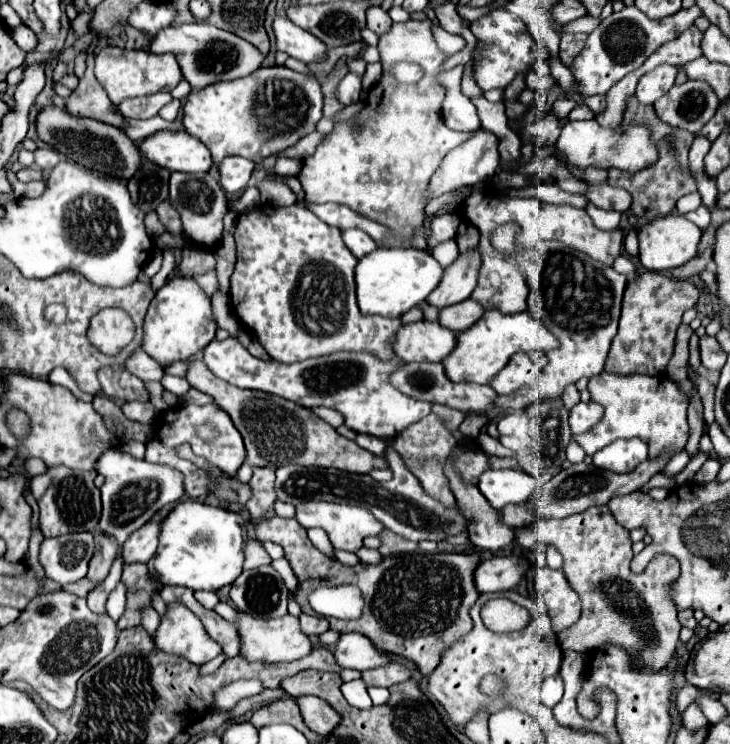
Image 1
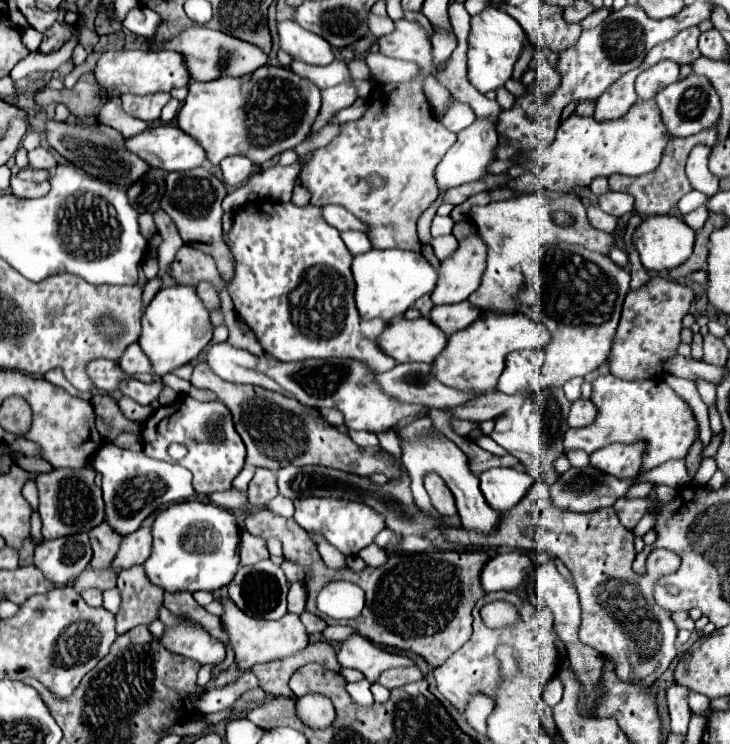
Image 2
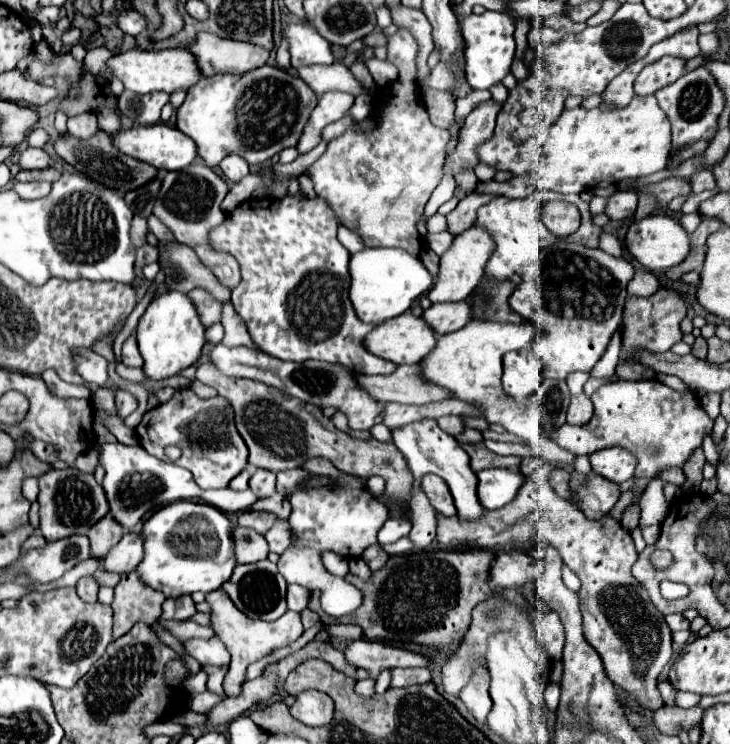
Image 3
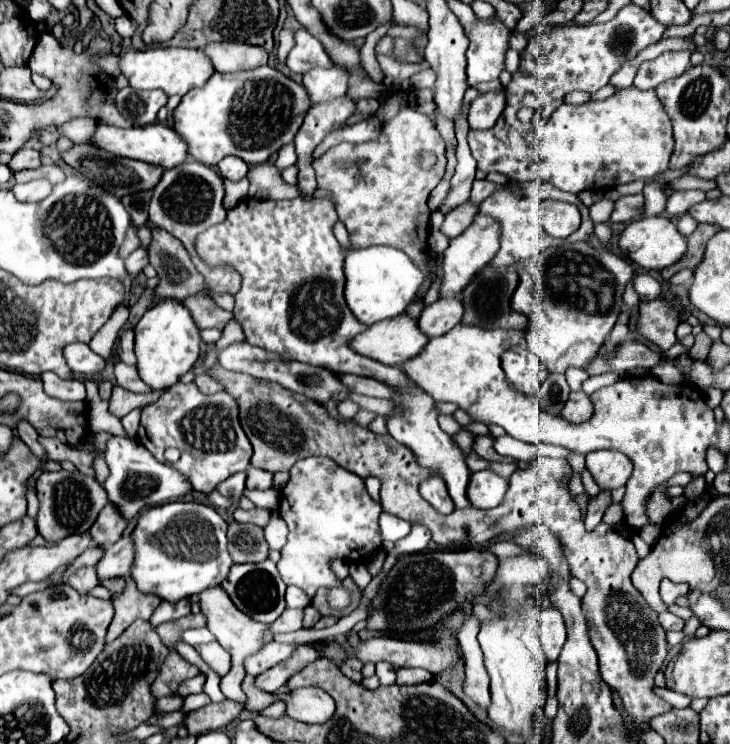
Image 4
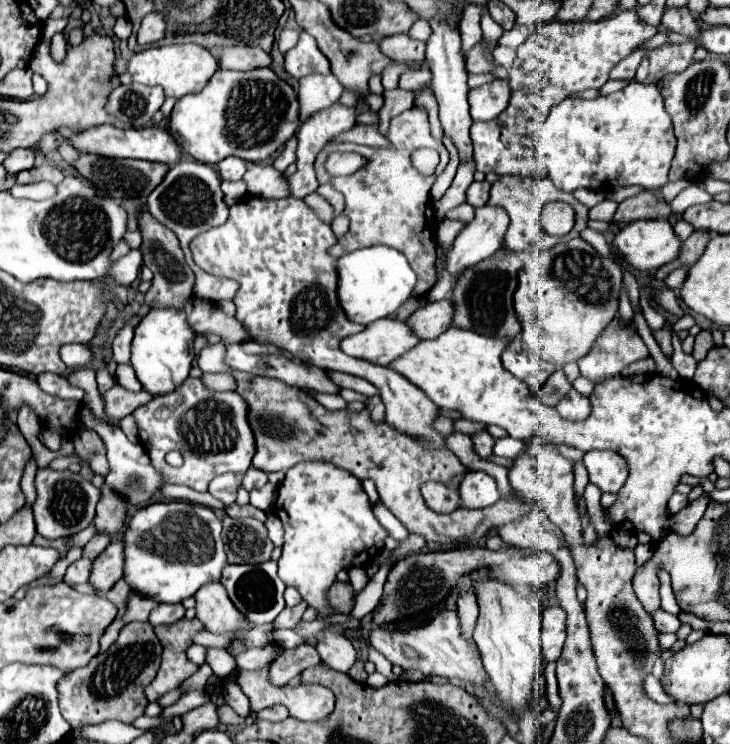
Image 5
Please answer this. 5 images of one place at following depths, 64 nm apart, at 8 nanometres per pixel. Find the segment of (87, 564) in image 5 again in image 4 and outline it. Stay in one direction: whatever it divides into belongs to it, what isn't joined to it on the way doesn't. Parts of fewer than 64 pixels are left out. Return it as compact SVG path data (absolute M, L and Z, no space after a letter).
M84 567L70 578L70 586L76 588L82 595L87 595L97 585L99 580L95 568L92 567Z

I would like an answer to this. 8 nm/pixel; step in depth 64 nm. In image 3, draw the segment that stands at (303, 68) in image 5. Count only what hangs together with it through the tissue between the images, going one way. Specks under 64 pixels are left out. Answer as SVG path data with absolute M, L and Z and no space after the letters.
M286 24L282 36L288 42L288 50L292 56L292 66L298 68L302 64L332 64L334 54L328 40L316 34L308 24Z

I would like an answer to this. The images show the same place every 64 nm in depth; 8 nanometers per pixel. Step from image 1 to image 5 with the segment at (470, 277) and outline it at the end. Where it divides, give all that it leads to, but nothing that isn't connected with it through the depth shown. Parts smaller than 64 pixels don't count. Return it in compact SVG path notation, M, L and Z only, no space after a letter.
M492 206L476 208L474 220L470 224L466 224L464 230L456 236L456 240L452 244L452 250L446 256L446 270L448 270L450 278L452 278L452 286L456 286L456 280L464 274L464 270L476 266L478 262L486 260L488 256L494 256L500 250L506 228L508 228L508 216L506 216L506 212L502 208L492 208Z

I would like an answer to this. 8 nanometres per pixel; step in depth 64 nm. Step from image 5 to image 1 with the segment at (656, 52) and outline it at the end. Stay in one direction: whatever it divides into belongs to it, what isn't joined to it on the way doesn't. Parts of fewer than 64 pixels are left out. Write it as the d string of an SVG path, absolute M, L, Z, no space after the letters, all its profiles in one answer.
M662 64L656 70L644 74L636 88L636 98L640 104L654 104L660 96L664 96L672 86L676 78L676 68Z

